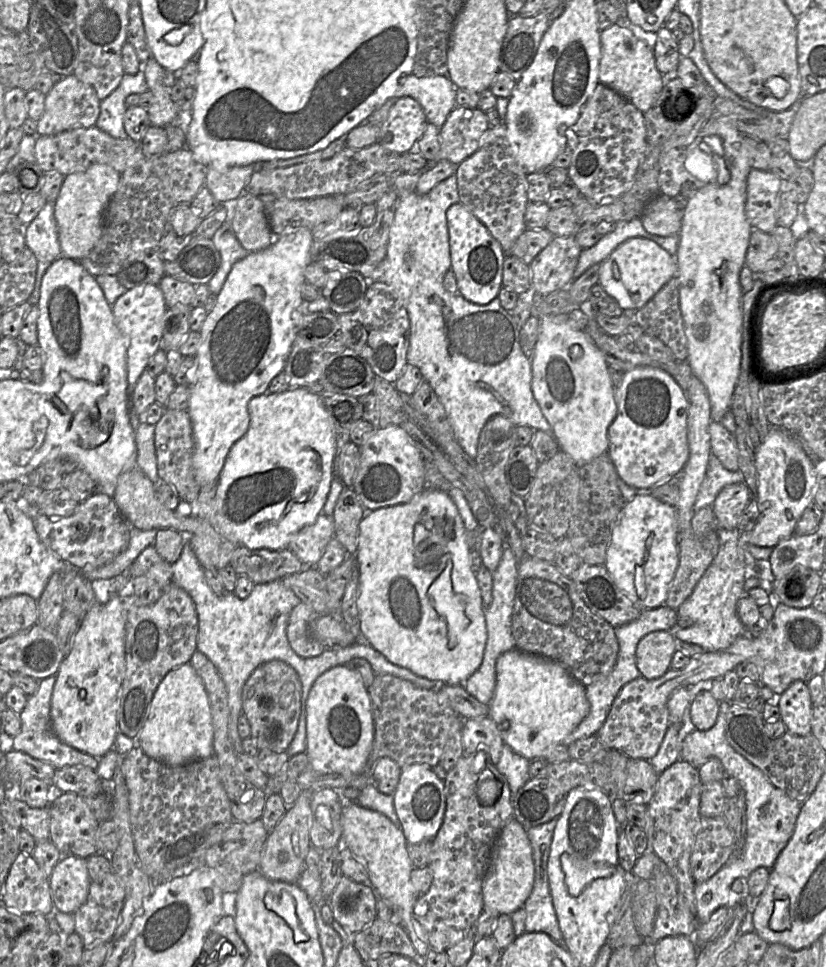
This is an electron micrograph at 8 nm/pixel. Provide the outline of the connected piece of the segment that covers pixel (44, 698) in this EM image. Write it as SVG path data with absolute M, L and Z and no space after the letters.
M51 675L40 680L37 691L28 696L27 704L20 713L22 723L21 732L14 737L13 748L16 751L26 753L35 759L47 762L56 769L65 766L85 766L96 770L100 758L96 758L65 744L58 738L53 730L50 710L55 682L56 675Z

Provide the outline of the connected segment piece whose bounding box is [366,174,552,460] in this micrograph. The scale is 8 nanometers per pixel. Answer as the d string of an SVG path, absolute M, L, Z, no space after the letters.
M453 174L447 179L441 181L426 194L418 194L415 191L398 192L399 199L394 215L394 221L390 228L389 242L385 258L373 271L370 278L366 278L368 282L383 282L391 286L402 304L406 308L410 319L410 345L407 352L407 363L416 366L421 371L423 378L427 381L435 393L439 397L447 413L448 419L452 426L455 440L460 444L463 450L475 460L477 455L477 445L479 436L485 423L494 415L503 415L508 418L516 426L528 426L534 431L541 430L546 433L552 433L552 428L535 400L531 389L531 361L523 353L519 342L519 328L512 317L511 313L505 310L498 298L493 299L486 305L478 305L466 300L461 294L452 294L444 288L444 277L448 270L451 269L449 233L446 219L448 208L456 203L459 203L459 194L457 189L456 175Z

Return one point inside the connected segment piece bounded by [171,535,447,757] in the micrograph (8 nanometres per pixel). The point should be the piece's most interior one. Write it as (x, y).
(237, 635)

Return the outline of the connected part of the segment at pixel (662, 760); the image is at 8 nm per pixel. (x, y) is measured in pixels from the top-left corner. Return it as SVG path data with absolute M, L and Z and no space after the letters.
M689 709L685 711L680 723L669 724L658 752L649 760L658 774L661 774L680 759L682 742L694 730L696 729L692 724Z

